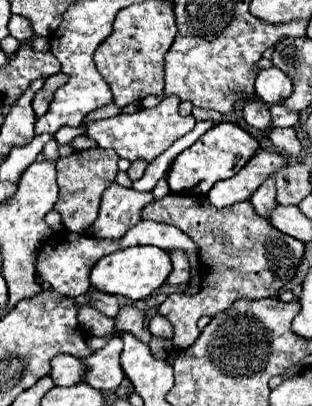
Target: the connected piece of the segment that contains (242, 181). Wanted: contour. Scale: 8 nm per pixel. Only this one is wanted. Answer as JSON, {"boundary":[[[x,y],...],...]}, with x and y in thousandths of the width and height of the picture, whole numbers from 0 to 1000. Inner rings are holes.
{"boundary":[[[824,369],[817,384],[792,399],[792,409],[766,429],[753,429],[734,443],[696,448],[670,468],[663,488],[676,502],[689,502],[689,512],[721,512],[721,507],[747,507],[753,498],[798,493],[804,478],[913,404],[920,389],[901,379]]]}

